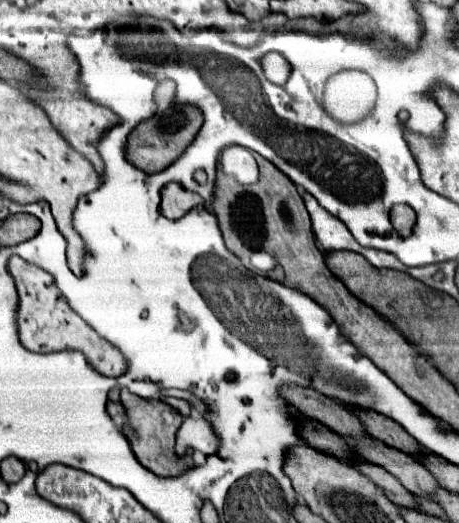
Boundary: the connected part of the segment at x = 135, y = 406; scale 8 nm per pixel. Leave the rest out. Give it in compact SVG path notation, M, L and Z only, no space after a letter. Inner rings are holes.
M121 389L121 403L129 417L123 427L135 427L135 435L139 435L139 439L135 439L135 443L131 443L131 449L143 467L147 467L149 471L153 471L159 477L177 477L193 467L191 449L187 449L187 453L183 457L175 455L175 433L183 421L181 413L177 409L173 409L171 405L167 405L163 401L145 401L145 399L129 393L127 389Z

